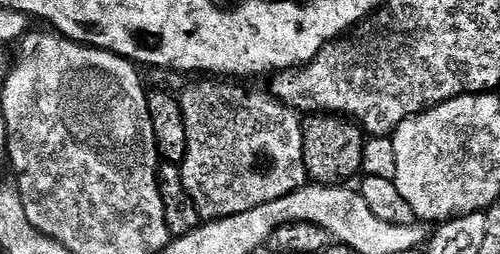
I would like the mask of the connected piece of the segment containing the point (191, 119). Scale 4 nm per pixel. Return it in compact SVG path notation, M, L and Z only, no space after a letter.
M206 78L203 84L194 84L180 92L180 103L184 122L188 130L188 150L181 164L182 181L192 198L196 202L196 210L203 221L223 220L236 214L244 214L244 210L256 210L256 206L264 206L264 202L276 202L276 198L284 198L284 194L292 194L296 190L306 187L308 177L304 166L304 134L302 133L303 117L286 104L280 103L269 91L253 92L250 88L241 88L238 82L222 82L217 84L217 79Z

